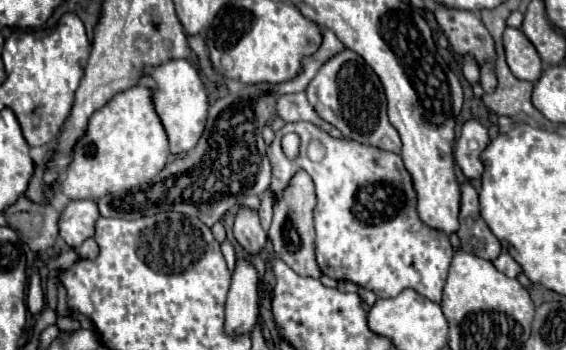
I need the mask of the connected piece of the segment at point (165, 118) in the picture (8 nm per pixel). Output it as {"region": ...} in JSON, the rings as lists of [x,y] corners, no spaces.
{"region":[[[166,61],[164,65],[158,65],[152,71],[152,77],[156,81],[156,93],[154,93],[154,105],[156,113],[160,115],[160,121],[168,133],[170,139],[170,153],[180,155],[190,151],[196,141],[200,139],[200,133],[204,131],[206,111],[208,111],[208,97],[204,83],[188,61]]]}

